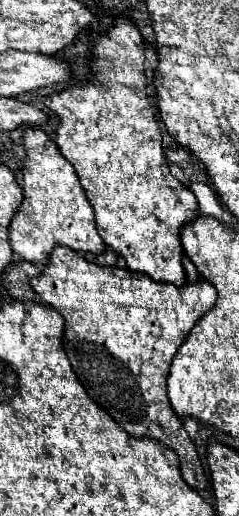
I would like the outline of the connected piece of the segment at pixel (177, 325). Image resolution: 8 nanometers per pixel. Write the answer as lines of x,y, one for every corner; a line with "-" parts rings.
55,248
49,264
43,268
41,276
33,280
31,288
39,298
55,308
65,318
63,348
71,360
71,366
85,386
87,394
133,438
151,438
177,452
183,480
193,490
207,488
207,476
195,444
191,442
183,422
173,414
171,402
167,398
167,374
177,348
187,338
189,330
197,320
213,308
217,302
217,290
209,282
173,286
161,284
141,272
129,272
123,268
103,268
99,264
87,262
81,254
69,248

